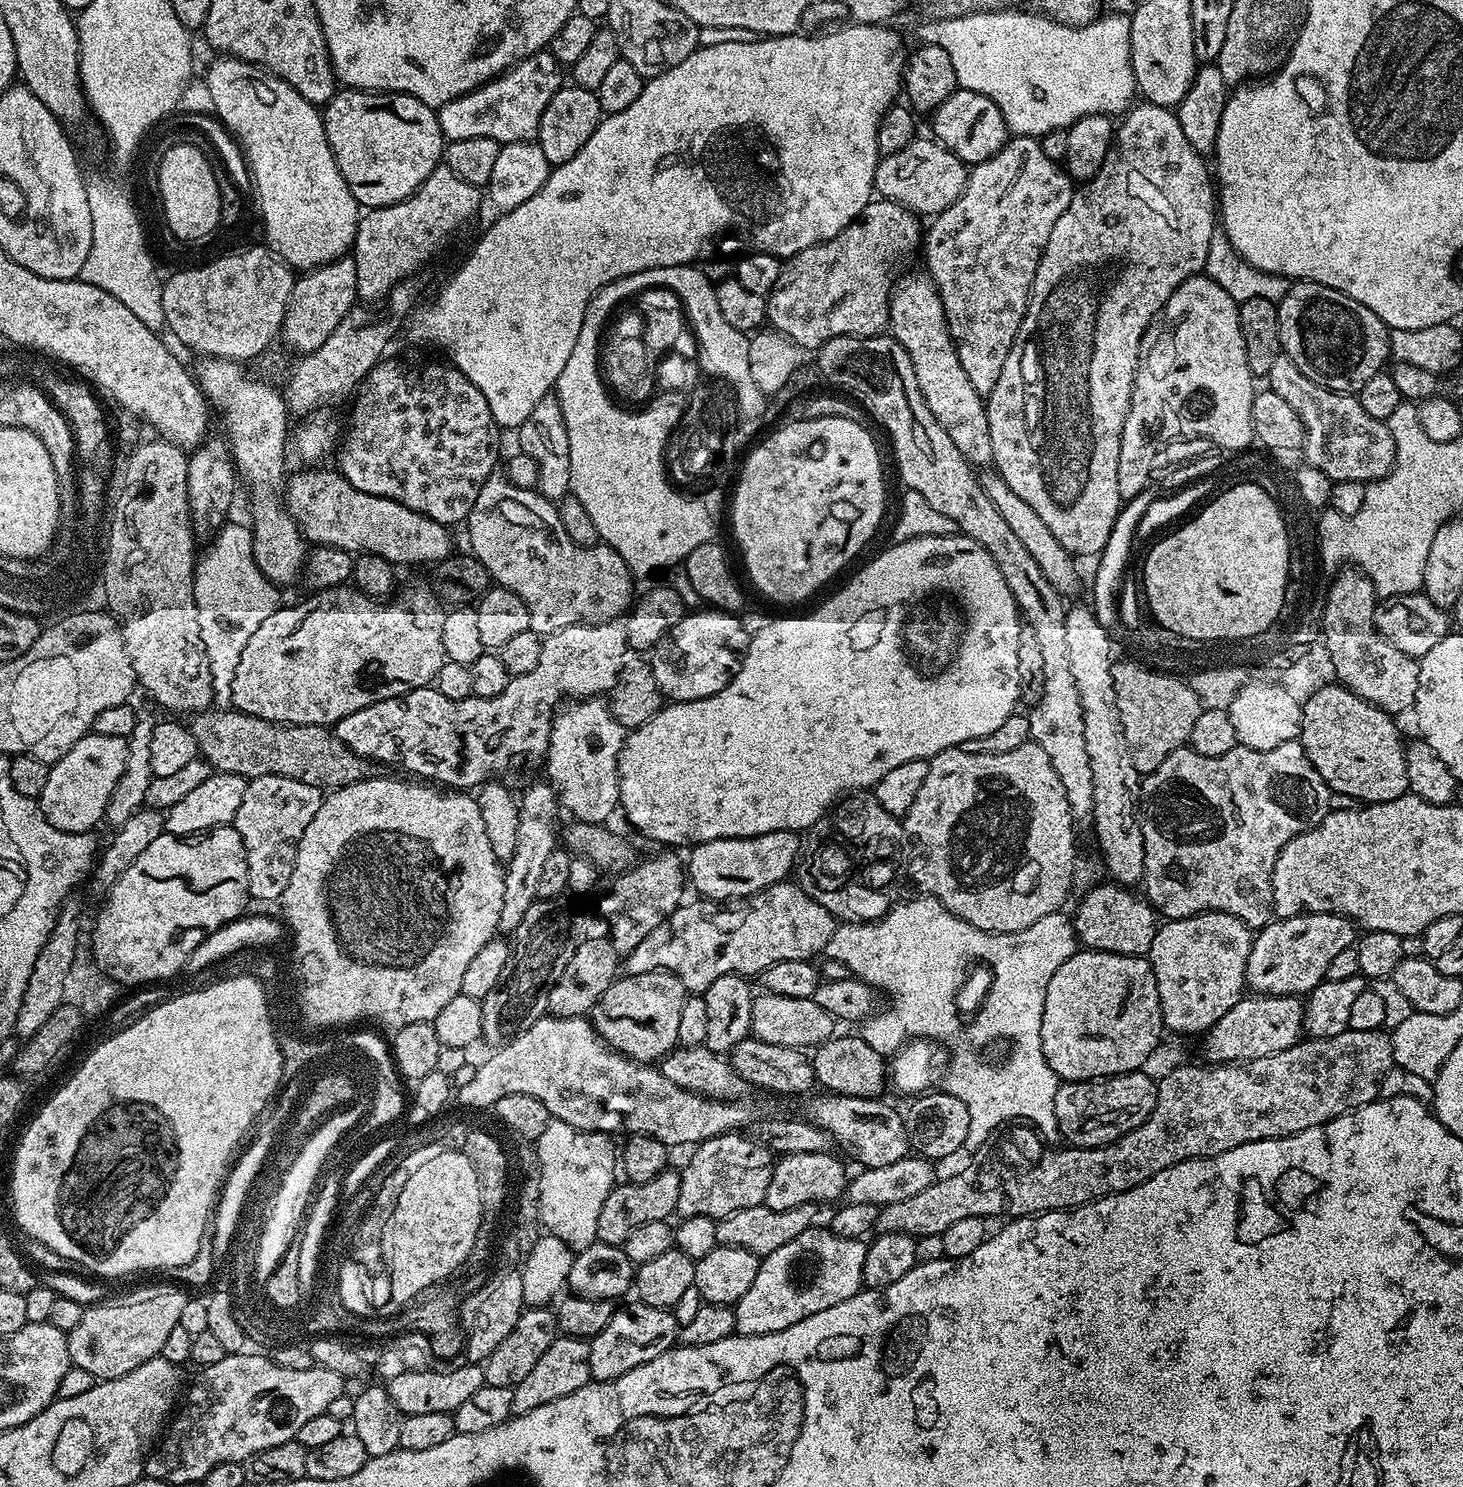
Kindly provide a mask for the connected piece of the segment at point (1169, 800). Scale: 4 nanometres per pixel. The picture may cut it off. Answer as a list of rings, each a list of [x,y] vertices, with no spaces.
[[[1299,740],[1282,742],[1282,746],[1274,746],[1274,750],[1250,750],[1237,746],[1234,750],[1229,750],[1226,754],[1218,754],[1218,758],[1206,758],[1198,754],[1193,748],[1187,746],[1174,750],[1158,770],[1147,773],[1143,777],[1140,785],[1140,825],[1142,826],[1142,838],[1144,839],[1144,853],[1146,862],[1144,863],[1144,879],[1142,881],[1143,891],[1146,899],[1161,917],[1169,920],[1178,918],[1190,918],[1199,912],[1225,912],[1234,914],[1253,930],[1259,930],[1273,919],[1274,913],[1274,886],[1272,885],[1272,875],[1274,874],[1274,862],[1278,862],[1278,854],[1282,854],[1282,846],[1286,842],[1293,840],[1298,834],[1318,826],[1322,818],[1330,811],[1328,803],[1332,797],[1328,783],[1320,777],[1318,770],[1306,758],[1306,750],[1301,746]]]

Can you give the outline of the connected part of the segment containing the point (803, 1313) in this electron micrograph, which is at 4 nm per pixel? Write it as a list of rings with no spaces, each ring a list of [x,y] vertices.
[[[813,1226],[807,1228],[798,1238],[786,1242],[774,1254],[763,1257],[760,1269],[751,1284],[750,1290],[742,1294],[735,1304],[736,1332],[742,1336],[761,1336],[774,1334],[794,1326],[794,1322],[802,1322],[802,1318],[810,1318],[810,1314],[818,1314],[818,1310],[830,1310],[830,1306],[838,1306],[838,1302],[846,1302],[846,1298],[854,1298],[864,1288],[862,1266],[866,1266],[868,1244],[863,1239],[851,1240],[834,1234],[827,1227]]]

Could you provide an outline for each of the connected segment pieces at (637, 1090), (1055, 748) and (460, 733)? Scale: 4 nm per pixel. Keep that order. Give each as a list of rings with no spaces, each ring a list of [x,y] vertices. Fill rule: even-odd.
[[[546,1014],[541,1020],[534,1022],[534,1026],[530,1026],[530,1030],[519,1032],[513,1040],[509,1040],[499,1045],[495,1051],[496,1053],[494,1053],[484,1065],[481,1063],[479,1067],[477,1067],[474,1078],[471,1079],[466,1086],[459,1088],[463,1093],[463,1100],[469,1102],[469,1107],[471,1104],[491,1104],[494,1100],[505,1098],[507,1095],[524,1094],[533,1098],[538,1098],[538,1101],[546,1106],[546,1110],[549,1111],[552,1118],[566,1122],[578,1130],[586,1130],[587,1132],[607,1132],[609,1134],[617,1134],[616,1132],[624,1131],[624,1134],[653,1136],[654,1138],[658,1138],[658,1142],[662,1142],[669,1146],[675,1146],[675,1144],[692,1144],[691,1146],[698,1146],[703,1140],[709,1140],[715,1136],[726,1134],[727,1132],[747,1129],[744,1127],[746,1127],[748,1123],[749,1127],[754,1120],[752,1108],[748,1105],[748,1102],[741,1102],[738,1100],[710,1100],[707,1096],[699,1096],[690,1090],[682,1090],[682,1086],[674,1086],[674,1082],[670,1082],[670,1078],[666,1078],[666,1074],[662,1074],[659,1067],[640,1064],[637,1060],[629,1060],[628,1057],[623,1056],[621,1052],[615,1052],[601,1040],[591,1019],[582,1016],[562,1018],[560,1016]]]
[[[881,334],[879,336],[839,336],[838,338],[830,338],[825,340],[824,345],[815,349],[814,367],[821,377],[824,376],[833,384],[833,389],[839,390],[845,397],[851,398],[855,403],[859,404],[864,409],[869,417],[872,416],[888,431],[888,436],[892,439],[892,452],[896,455],[896,468],[900,471],[900,480],[905,485],[907,491],[917,492],[922,494],[922,498],[926,498],[926,502],[930,502],[930,506],[934,506],[934,510],[939,510],[941,514],[946,514],[946,518],[950,518],[950,522],[956,524],[957,533],[968,536],[974,542],[981,544],[990,554],[990,558],[994,558],[994,562],[998,562],[998,570],[1002,570],[1002,578],[1006,578],[1006,586],[1010,586],[1010,594],[1014,594],[1016,606],[1020,609],[1020,615],[1023,623],[1030,630],[1034,630],[1034,635],[1038,641],[1038,647],[1042,653],[1042,674],[1044,675],[1044,689],[1042,690],[1042,698],[1040,701],[1031,707],[1027,713],[1028,721],[1030,722],[1030,740],[1031,743],[1042,746],[1042,750],[1046,750],[1046,755],[1050,757],[1050,762],[1054,765],[1054,770],[1058,774],[1058,778],[1062,778],[1062,786],[1066,790],[1066,800],[1070,802],[1070,810],[1072,811],[1072,819],[1077,822],[1087,821],[1092,815],[1092,803],[1094,802],[1094,778],[1090,772],[1090,754],[1086,754],[1086,734],[1084,733],[1084,711],[1082,710],[1082,702],[1078,698],[1078,686],[1074,682],[1074,674],[1070,670],[1070,658],[1066,650],[1066,611],[1065,597],[1061,596],[1058,590],[1054,590],[1054,586],[1050,586],[1050,582],[1046,582],[1046,574],[1042,574],[1041,567],[1038,562],[1034,562],[1034,558],[1026,550],[1026,546],[1022,546],[1020,541],[1013,532],[1010,531],[1010,526],[1006,526],[1006,522],[1002,519],[1002,514],[998,514],[997,508],[994,507],[994,502],[990,502],[990,498],[986,498],[986,494],[982,490],[979,479],[974,473],[973,465],[965,460],[964,455],[958,450],[958,446],[954,446],[954,442],[950,442],[950,434],[946,434],[946,430],[942,430],[942,426],[938,426],[938,422],[934,418],[934,414],[930,414],[930,406],[926,406],[926,398],[922,398],[922,390],[918,390],[918,378],[914,378],[914,366],[910,362],[910,354],[906,354],[906,350],[902,350],[902,346],[890,334]]]
[[[607,620],[605,624],[566,626],[543,637],[543,642],[538,666],[534,666],[530,674],[511,677],[506,690],[498,694],[498,698],[491,700],[470,695],[465,700],[455,700],[446,698],[446,694],[439,692],[435,686],[419,688],[405,696],[374,702],[374,706],[366,706],[366,710],[354,710],[354,714],[346,714],[346,718],[334,726],[336,737],[350,750],[354,750],[354,754],[377,765],[401,764],[406,771],[413,772],[408,773],[413,777],[452,790],[472,790],[488,783],[493,777],[516,776],[523,768],[539,760],[541,763],[547,757],[552,717],[558,705],[569,698],[603,697],[611,693],[618,682],[624,661],[630,656],[626,626],[620,620]]]

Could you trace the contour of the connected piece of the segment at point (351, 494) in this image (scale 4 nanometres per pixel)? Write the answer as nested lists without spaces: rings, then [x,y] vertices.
[[[312,466],[309,472],[296,472],[287,477],[282,493],[284,507],[294,518],[298,530],[309,545],[340,548],[343,552],[369,552],[386,558],[393,566],[428,564],[435,566],[450,554],[449,529],[390,498],[366,494],[328,466]]]

